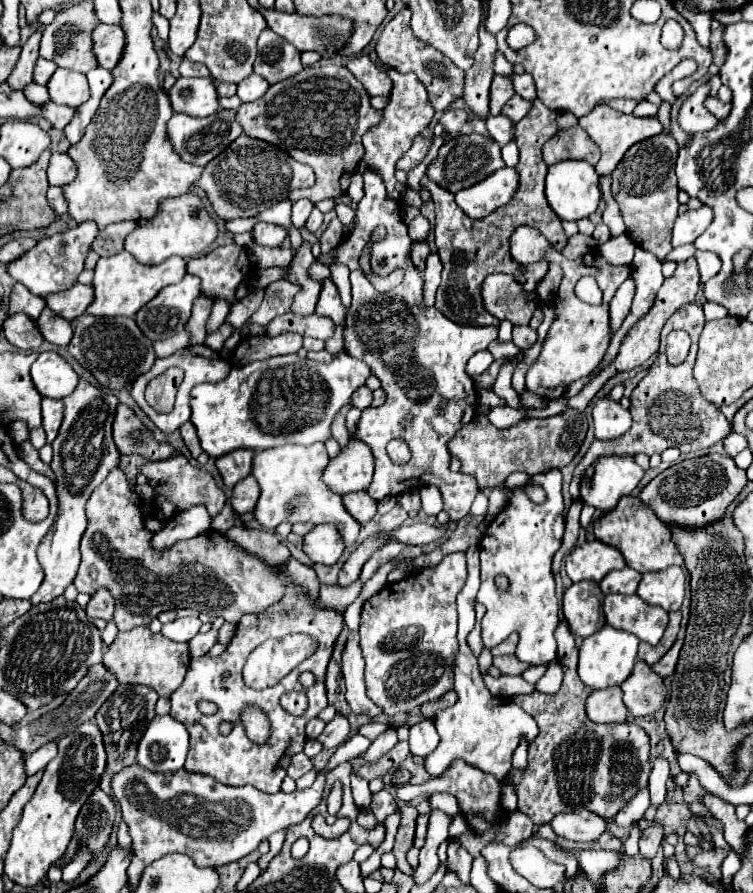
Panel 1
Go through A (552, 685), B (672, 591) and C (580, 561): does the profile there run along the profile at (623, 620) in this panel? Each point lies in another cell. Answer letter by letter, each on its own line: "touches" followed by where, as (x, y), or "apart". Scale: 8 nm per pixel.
A: apart
B: touches (651, 604)
C: apart

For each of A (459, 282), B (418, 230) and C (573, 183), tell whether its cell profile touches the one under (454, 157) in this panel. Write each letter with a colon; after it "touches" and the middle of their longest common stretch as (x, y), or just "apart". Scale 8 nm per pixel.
A: touches (440, 186)
B: apart
C: apart

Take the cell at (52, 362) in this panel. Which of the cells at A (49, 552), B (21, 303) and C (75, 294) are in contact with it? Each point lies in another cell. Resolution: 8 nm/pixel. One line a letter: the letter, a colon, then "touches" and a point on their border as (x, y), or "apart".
A: touches (74, 390)
B: apart
C: apart

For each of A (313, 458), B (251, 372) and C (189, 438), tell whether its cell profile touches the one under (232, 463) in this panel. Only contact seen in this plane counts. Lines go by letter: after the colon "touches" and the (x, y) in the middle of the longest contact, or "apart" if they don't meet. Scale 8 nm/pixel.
A: touches (252, 462)
B: touches (235, 449)
C: apart

